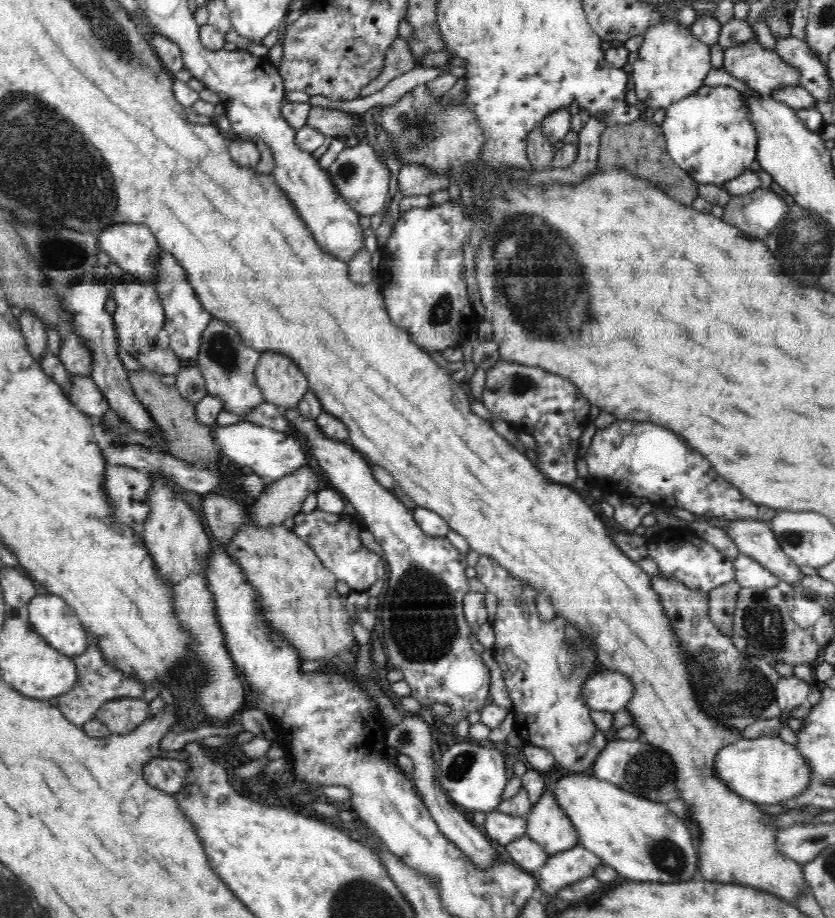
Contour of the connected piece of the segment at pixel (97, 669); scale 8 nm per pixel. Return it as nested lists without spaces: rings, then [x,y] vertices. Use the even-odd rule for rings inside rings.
[[[90,638],[88,649],[80,655],[72,658],[77,667],[77,684],[72,690],[59,695],[57,707],[61,709],[64,717],[72,724],[81,727],[84,723],[95,719],[95,715],[105,702],[112,699],[124,697],[140,698],[150,703],[160,695],[160,689],[142,686],[140,682],[133,681],[133,678],[125,677],[125,674],[118,673],[105,661],[104,654],[98,649],[95,638]]]

